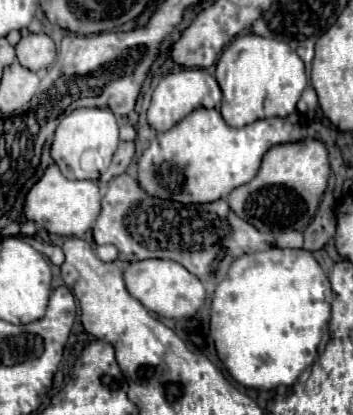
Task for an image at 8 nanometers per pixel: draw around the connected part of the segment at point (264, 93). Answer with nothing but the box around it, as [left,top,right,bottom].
[217,33,307,127]

